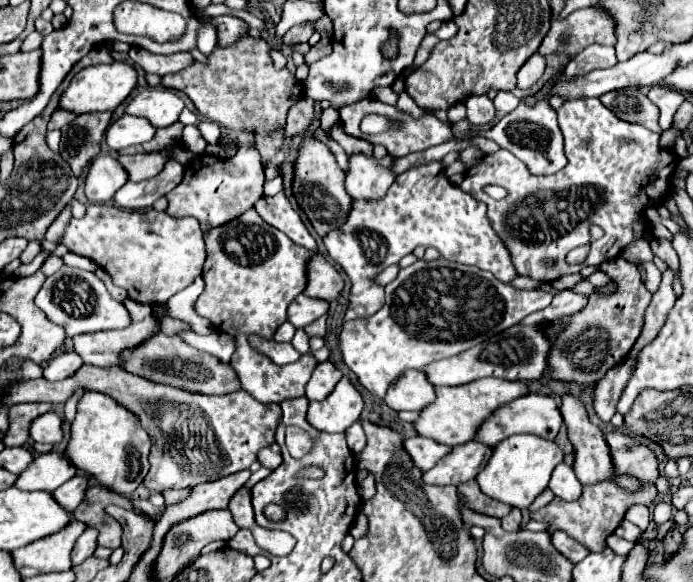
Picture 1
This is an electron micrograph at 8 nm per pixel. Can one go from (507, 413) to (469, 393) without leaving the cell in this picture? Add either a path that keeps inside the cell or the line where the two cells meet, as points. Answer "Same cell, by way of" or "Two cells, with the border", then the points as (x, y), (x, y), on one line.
Two cells, with the border (473, 441), (476, 430), (479, 429), (488, 416), (493, 414), (495, 409), (498, 409), (502, 404), (515, 400), (517, 397), (525, 396), (529, 392)

